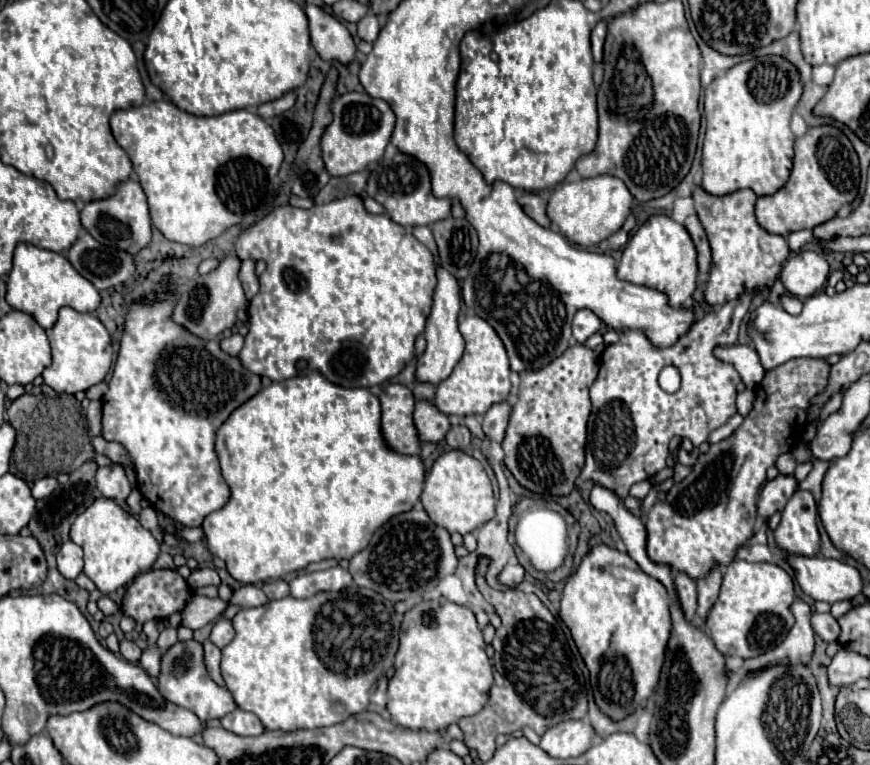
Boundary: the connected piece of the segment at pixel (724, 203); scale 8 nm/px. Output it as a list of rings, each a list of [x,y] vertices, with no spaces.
[[[696,187],[692,197],[696,203],[698,219],[706,229],[712,247],[712,271],[704,291],[706,301],[710,305],[722,305],[730,299],[736,299],[742,291],[756,291],[756,287],[772,285],[790,249],[782,235],[768,233],[758,225],[754,217],[754,205],[758,195],[752,189],[740,189],[716,197],[706,193],[702,187]]]

